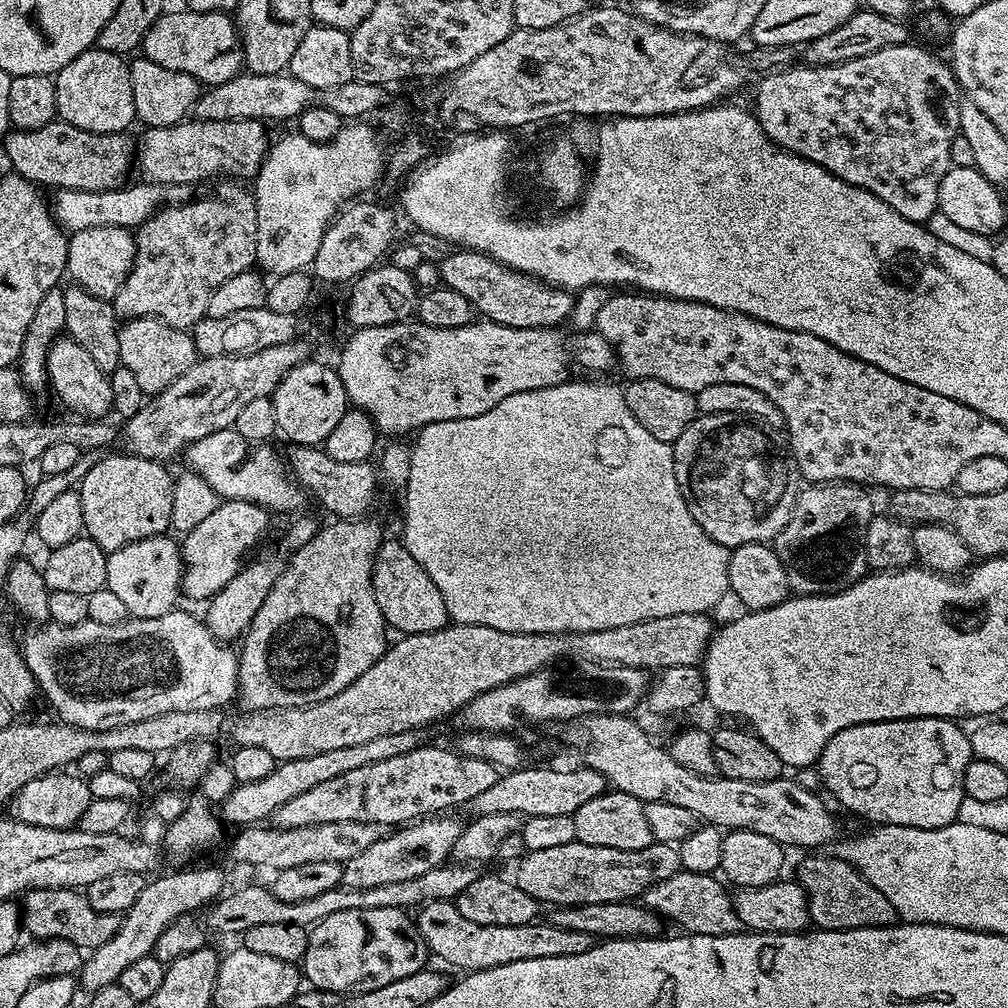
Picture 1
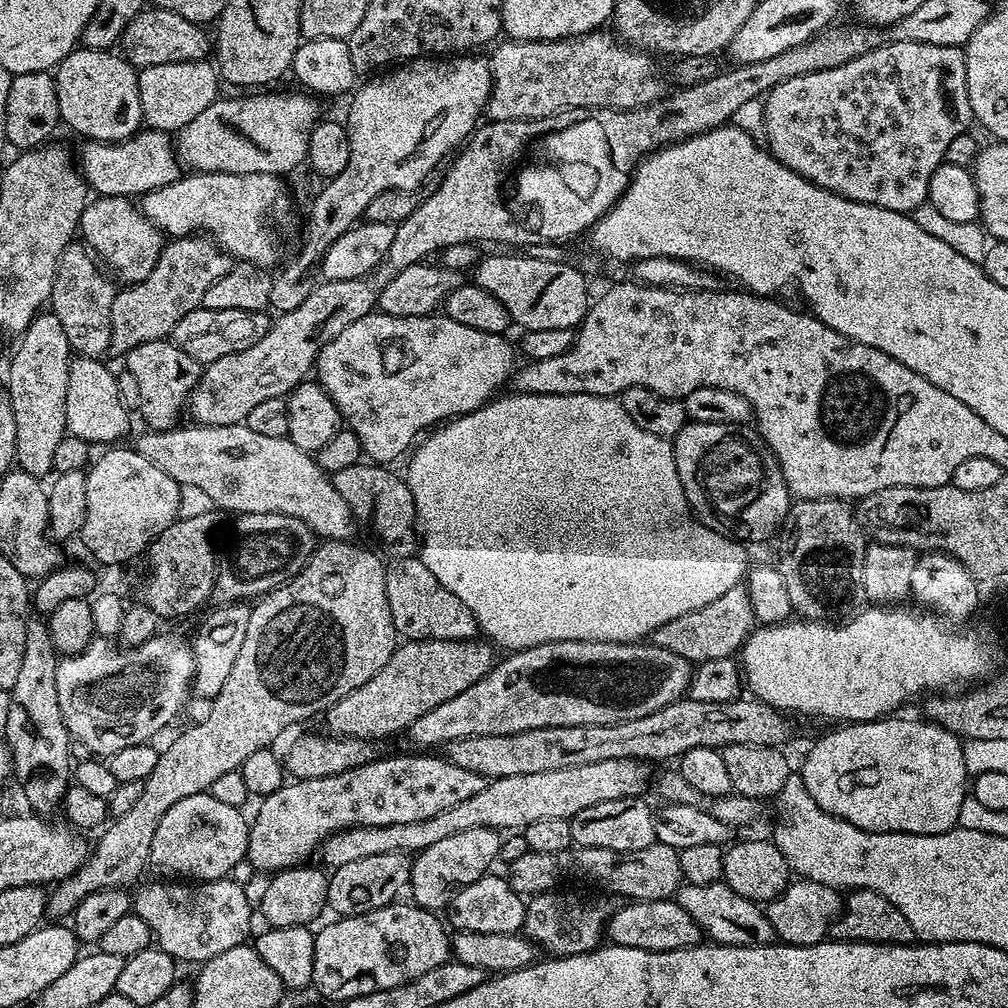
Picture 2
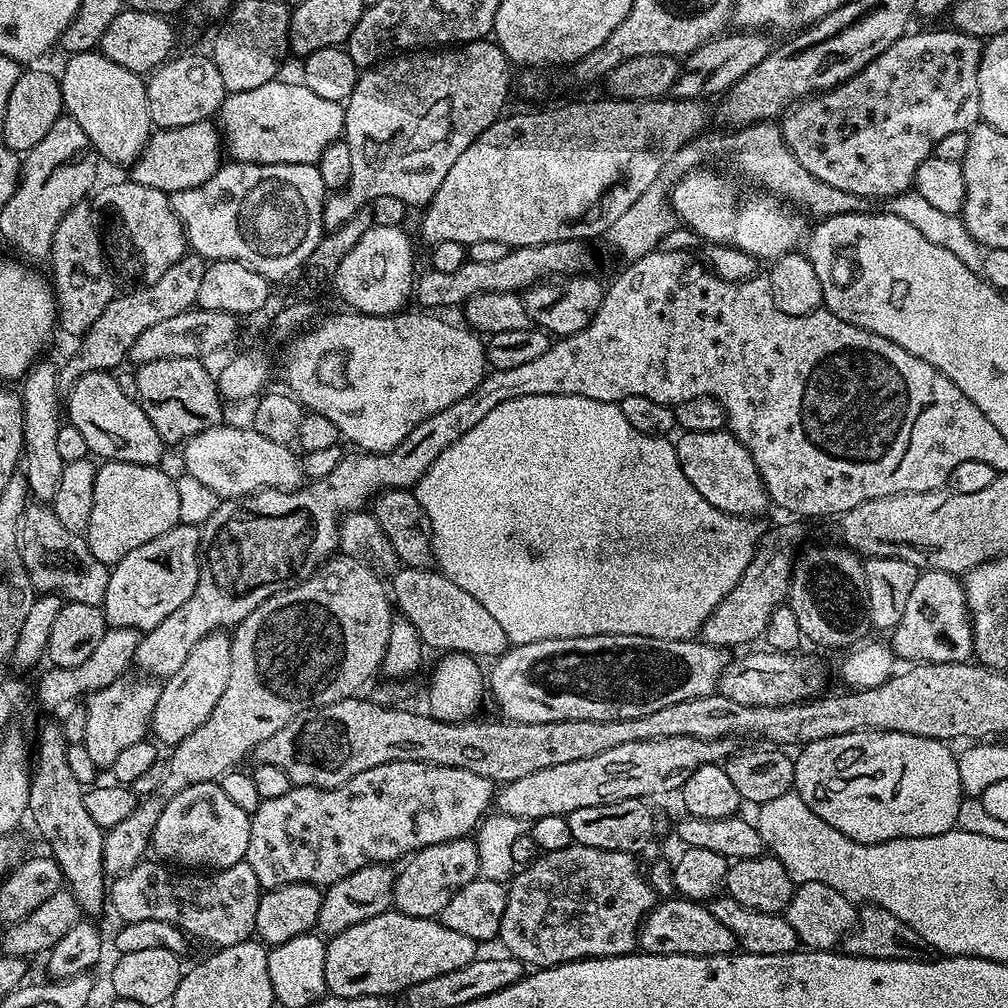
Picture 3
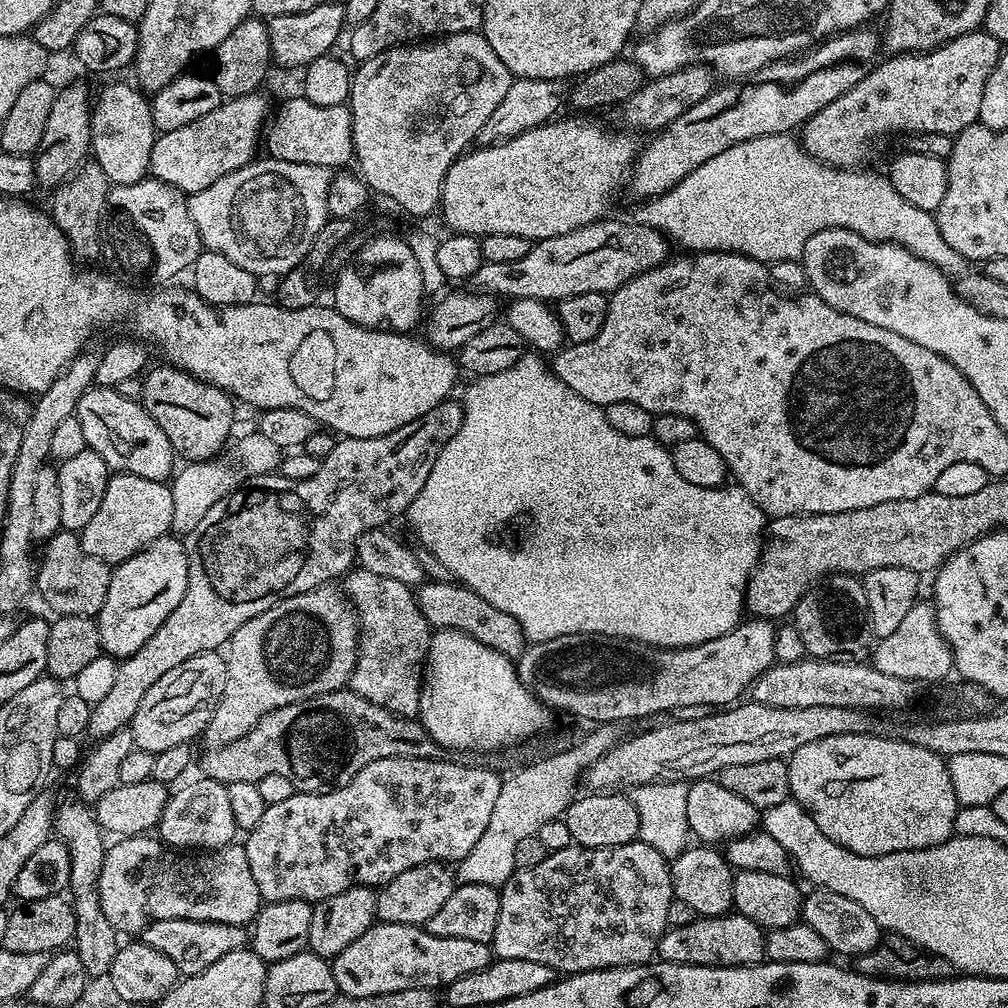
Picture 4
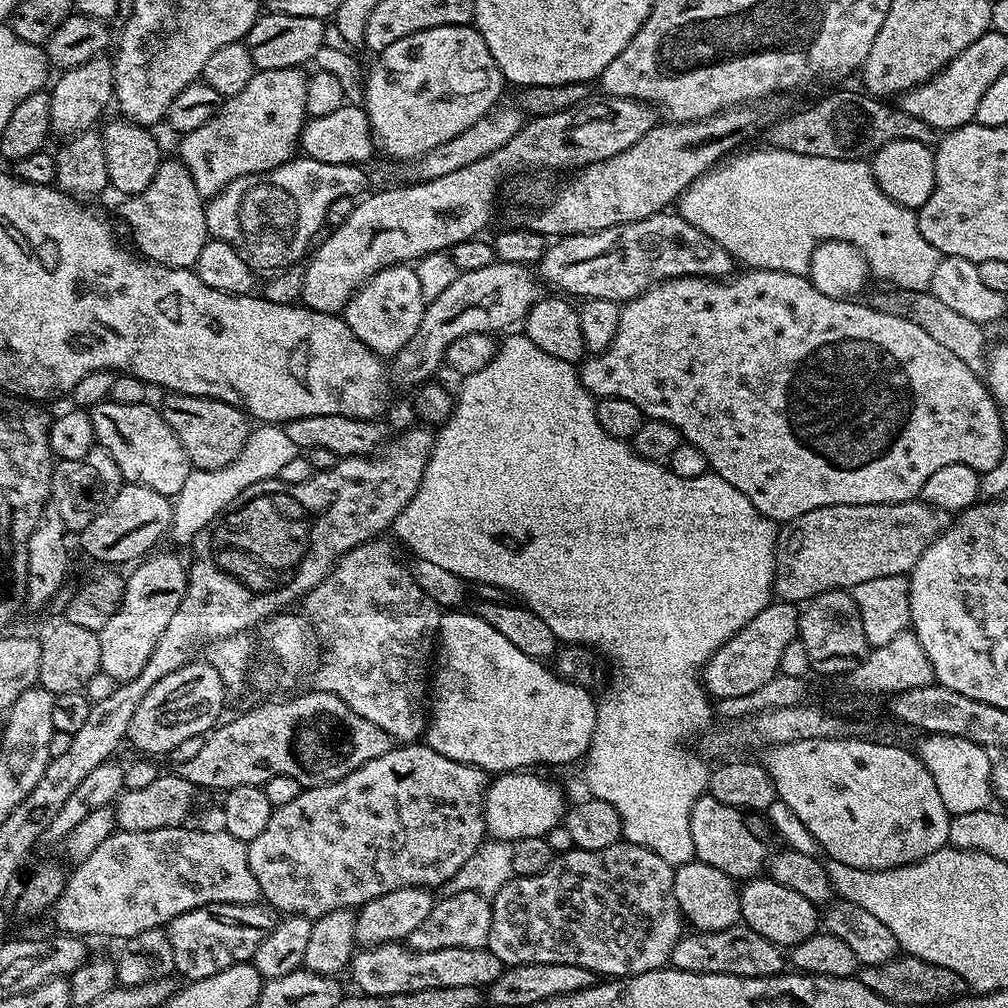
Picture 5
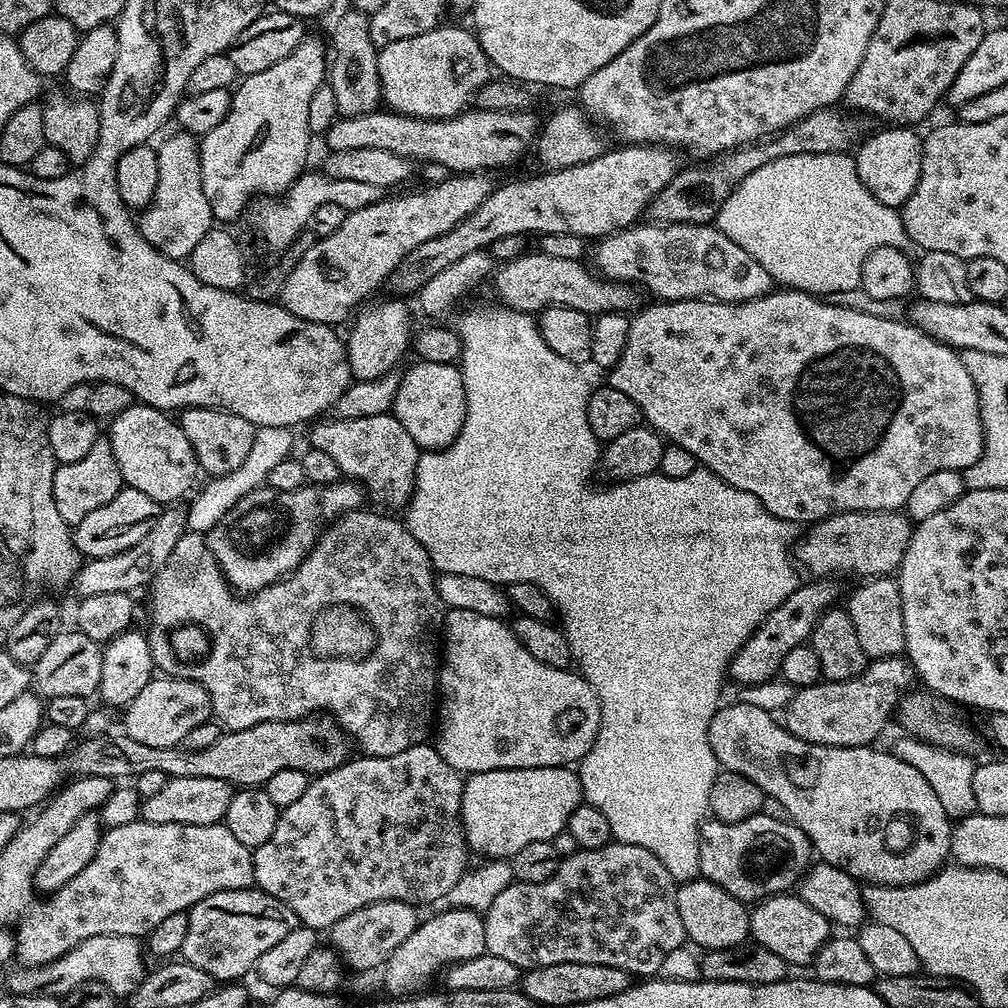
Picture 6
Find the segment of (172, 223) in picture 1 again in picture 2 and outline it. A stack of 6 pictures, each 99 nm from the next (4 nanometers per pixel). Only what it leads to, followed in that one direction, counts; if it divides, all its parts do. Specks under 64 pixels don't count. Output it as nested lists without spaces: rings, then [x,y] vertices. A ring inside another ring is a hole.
[[[193,234],[169,239],[147,278],[117,291],[112,307],[111,351],[127,354],[142,342],[171,337],[174,326],[178,326],[190,310],[203,305],[206,290],[210,290],[222,274],[229,272],[233,263],[233,257],[207,235]]]

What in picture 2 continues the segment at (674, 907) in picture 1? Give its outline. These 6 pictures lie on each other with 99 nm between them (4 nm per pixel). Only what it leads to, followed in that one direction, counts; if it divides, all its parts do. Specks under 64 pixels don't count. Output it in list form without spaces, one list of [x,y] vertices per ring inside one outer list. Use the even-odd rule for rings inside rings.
[[[723,882],[714,884],[681,884],[680,891],[674,897],[677,904],[698,922],[701,933],[718,944],[730,946],[762,946],[777,939],[774,926],[770,926],[767,911],[756,901],[734,894],[730,886]]]

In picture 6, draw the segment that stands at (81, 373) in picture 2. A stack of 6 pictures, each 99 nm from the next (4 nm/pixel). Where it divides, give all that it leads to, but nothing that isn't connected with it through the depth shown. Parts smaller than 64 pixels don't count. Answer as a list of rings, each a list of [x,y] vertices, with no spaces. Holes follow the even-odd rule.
[[[134,402],[130,410],[122,410],[122,414],[113,418],[106,428],[106,438],[112,444],[114,458],[118,458],[118,470],[125,485],[142,490],[142,494],[157,506],[175,505],[197,487],[194,446],[190,446],[186,434],[182,434],[179,423],[168,416],[171,415],[165,409]]]

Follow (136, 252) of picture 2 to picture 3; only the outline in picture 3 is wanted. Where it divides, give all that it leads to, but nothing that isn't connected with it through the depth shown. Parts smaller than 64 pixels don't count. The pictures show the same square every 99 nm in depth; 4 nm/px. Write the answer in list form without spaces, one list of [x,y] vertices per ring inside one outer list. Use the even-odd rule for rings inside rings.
[[[124,178],[117,184],[108,184],[102,188],[95,193],[96,200],[102,207],[113,208],[120,215],[120,220],[140,255],[140,264],[144,267],[143,283],[158,282],[158,278],[162,278],[162,274],[166,274],[170,266],[179,262],[190,248],[184,226],[171,208],[169,193],[154,190],[154,186],[142,186],[131,178]]]

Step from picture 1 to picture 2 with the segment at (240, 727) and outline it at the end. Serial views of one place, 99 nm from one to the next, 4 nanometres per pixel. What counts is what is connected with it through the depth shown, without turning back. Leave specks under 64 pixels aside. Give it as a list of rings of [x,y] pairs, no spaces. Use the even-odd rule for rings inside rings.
[[[737,586],[726,590],[722,598],[714,598],[714,602],[706,602],[706,606],[674,618],[666,622],[666,626],[658,626],[658,630],[652,632],[650,640],[697,665],[714,658],[735,657],[756,627],[756,614],[747,587]],[[484,638],[471,640],[409,640],[401,643],[396,652],[358,690],[350,690],[346,698],[332,705],[326,713],[329,733],[345,738],[357,736],[359,740],[379,742],[383,736],[403,733],[426,710],[442,706],[442,702],[462,694],[466,686],[474,686],[492,669],[493,645]]]

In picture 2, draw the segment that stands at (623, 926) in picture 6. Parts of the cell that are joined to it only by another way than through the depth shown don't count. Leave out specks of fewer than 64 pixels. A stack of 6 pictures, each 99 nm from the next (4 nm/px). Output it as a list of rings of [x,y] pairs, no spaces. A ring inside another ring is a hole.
[[[560,890],[541,892],[531,897],[526,904],[526,918],[522,929],[537,949],[546,951],[553,957],[577,956],[583,952],[592,952],[601,947],[606,936],[606,925],[610,920],[610,912],[592,900],[583,900],[580,896],[568,892],[563,896]]]

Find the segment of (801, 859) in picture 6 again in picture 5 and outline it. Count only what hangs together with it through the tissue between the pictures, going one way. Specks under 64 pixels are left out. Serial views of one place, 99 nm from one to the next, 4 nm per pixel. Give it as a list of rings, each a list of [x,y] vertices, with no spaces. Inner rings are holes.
[[[710,794],[700,796],[698,802],[694,802],[694,810],[690,814],[690,838],[694,838],[696,859],[706,862],[706,866],[722,870],[722,874],[737,882],[757,879],[767,869],[768,861],[774,852],[774,847],[772,848],[774,832],[763,815],[743,808],[726,806],[726,802],[718,802],[718,798]]]

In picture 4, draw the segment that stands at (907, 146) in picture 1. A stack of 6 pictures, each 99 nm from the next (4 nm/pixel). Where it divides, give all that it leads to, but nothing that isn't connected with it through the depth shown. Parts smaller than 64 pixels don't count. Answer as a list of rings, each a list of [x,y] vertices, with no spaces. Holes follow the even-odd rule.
[[[977,30],[970,34],[962,34],[962,38],[954,38],[950,42],[946,42],[941,48],[933,48],[930,52],[917,52],[915,54],[892,54],[887,58],[881,59],[879,63],[868,69],[868,72],[854,86],[850,86],[850,90],[846,90],[846,94],[842,94],[838,98],[834,98],[834,102],[830,102],[830,106],[822,106],[822,110],[818,110],[818,114],[814,114],[810,119],[802,125],[802,133],[804,132],[804,140],[802,139],[802,147],[809,156],[813,156],[815,160],[821,160],[823,164],[829,164],[831,168],[847,168],[849,170],[859,169],[872,156],[872,143],[880,140],[883,136],[892,136],[895,132],[904,132],[903,134],[915,134],[917,132],[925,132],[926,134],[946,134],[955,137],[956,133],[961,132],[966,126],[977,123],[980,118],[980,99],[984,93],[986,82],[990,78],[990,74],[994,70],[994,66],[998,62],[1002,51],[1000,41],[995,40],[989,32]]]

